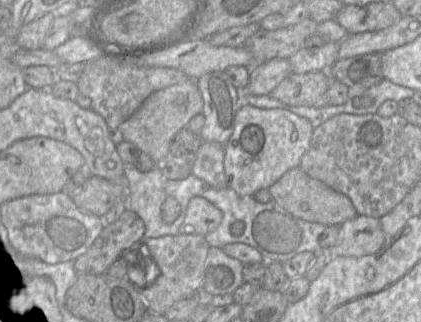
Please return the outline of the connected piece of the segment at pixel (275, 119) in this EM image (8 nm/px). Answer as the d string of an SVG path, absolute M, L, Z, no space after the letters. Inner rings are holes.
M242 104L237 110L234 119L234 131L225 145L225 158L224 158L224 171L227 179L227 185L229 188L233 189L237 194L241 196L253 196L255 192L261 189L268 189L274 185L287 171L300 167L300 163L303 155L308 150L310 141L313 135L313 126L310 121L306 118L298 116L293 112L285 109L275 108L275 109L262 109L252 106L250 104Z

